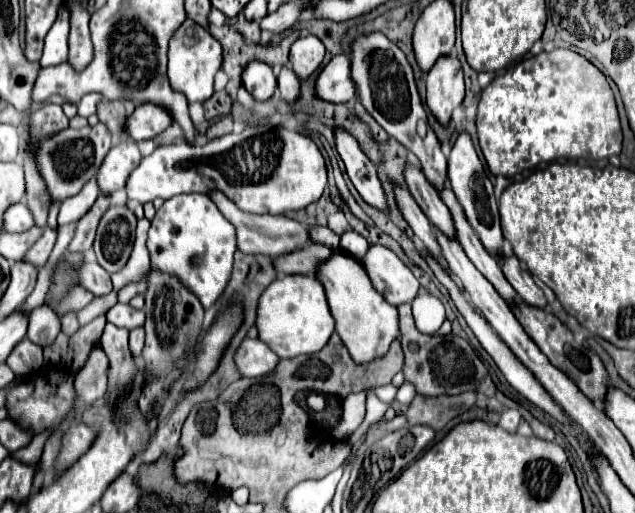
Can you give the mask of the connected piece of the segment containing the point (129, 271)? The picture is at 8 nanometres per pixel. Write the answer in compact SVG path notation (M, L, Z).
M143 218L137 224L137 238L135 238L135 246L131 252L131 258L125 266L125 272L117 272L113 274L113 282L115 282L115 290L121 290L125 284L139 280L147 270L149 270L149 252L145 248L145 240L147 240L147 230L149 230L149 220Z

